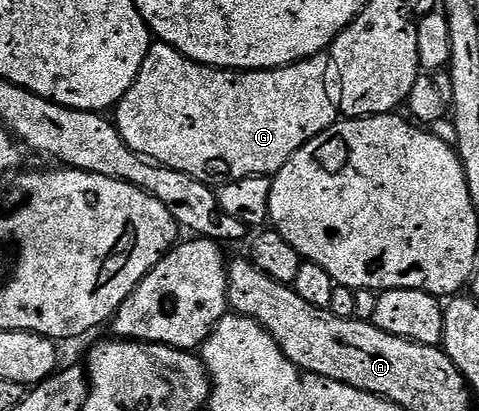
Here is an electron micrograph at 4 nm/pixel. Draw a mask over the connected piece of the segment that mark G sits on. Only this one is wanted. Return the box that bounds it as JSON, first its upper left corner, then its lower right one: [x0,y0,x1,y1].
[115,40,339,188]

